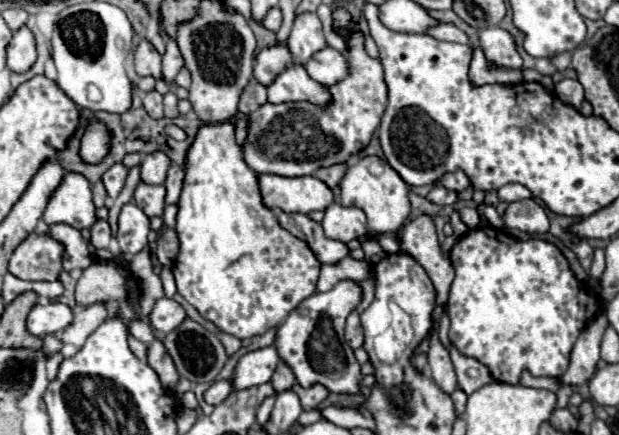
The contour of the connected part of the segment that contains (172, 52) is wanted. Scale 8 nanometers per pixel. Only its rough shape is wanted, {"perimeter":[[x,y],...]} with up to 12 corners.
{"perimeter":[[166,38],[162,76],[172,88],[178,70],[184,66],[174,40]]}

